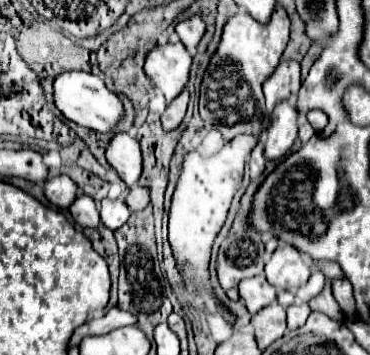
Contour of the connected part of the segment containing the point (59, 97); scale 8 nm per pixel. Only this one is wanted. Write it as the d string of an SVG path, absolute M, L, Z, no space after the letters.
M63 72L57 76L53 86L55 104L63 112L63 116L95 132L111 132L125 114L121 98L115 92L111 92L99 76L91 72Z

